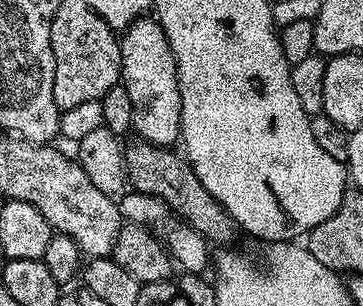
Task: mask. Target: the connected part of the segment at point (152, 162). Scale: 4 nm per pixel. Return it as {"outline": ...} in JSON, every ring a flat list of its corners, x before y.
{"outline":[[129,143,124,154,124,160,128,163,129,185,142,194,162,198,162,202,169,204,181,220,194,226,194,230,198,230,198,234,202,234,213,245,231,245,228,243,238,233,238,226,233,222,231,214,206,190,206,186,198,182,198,174,194,174,187,159,171,147,159,148,156,144,135,143]]}

